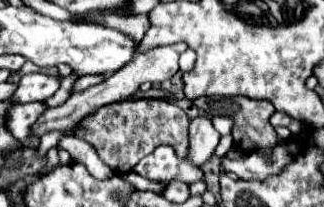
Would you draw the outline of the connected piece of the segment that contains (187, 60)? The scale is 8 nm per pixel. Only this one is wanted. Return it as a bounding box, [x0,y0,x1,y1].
[180,49,196,73]

